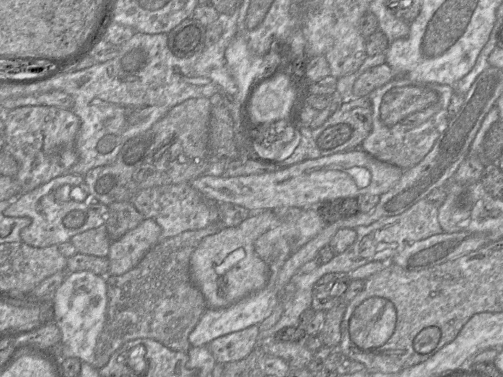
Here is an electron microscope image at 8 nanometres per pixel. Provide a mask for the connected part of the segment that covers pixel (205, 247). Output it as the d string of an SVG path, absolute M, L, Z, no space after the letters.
M264 213L259 216L250 214L249 219L245 219L236 227L222 227L217 233L205 237L190 258L190 276L194 285L203 294L208 308L225 308L244 297L261 290L267 285L269 278L268 264L263 261L254 250L254 243L259 237L260 231L268 227L270 223L280 225L274 215Z

